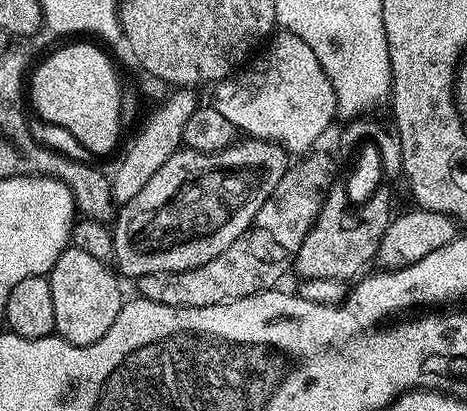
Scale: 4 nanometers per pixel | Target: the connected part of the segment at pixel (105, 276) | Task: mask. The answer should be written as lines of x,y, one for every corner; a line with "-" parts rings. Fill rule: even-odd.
69,247
54,263
52,272
47,274
50,295
54,295
56,333
72,345
98,343
98,339
114,327
114,319
118,319
122,304
120,285
116,282
117,274
108,268
105,262
94,259
94,255

